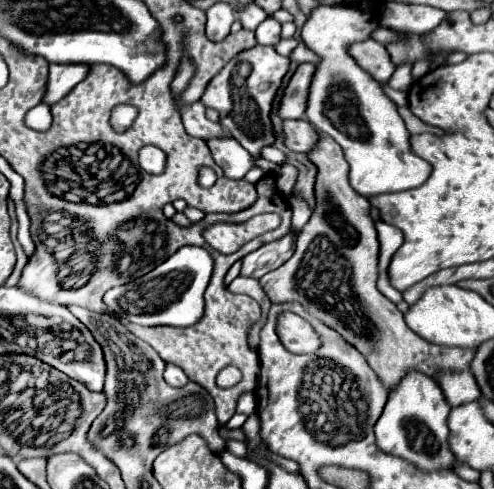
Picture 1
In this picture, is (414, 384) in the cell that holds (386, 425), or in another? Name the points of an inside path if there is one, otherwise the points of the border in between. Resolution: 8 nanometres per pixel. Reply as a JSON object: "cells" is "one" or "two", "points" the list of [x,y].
{"cells":"one","points":[[407,407]]}

